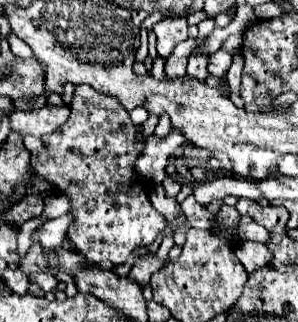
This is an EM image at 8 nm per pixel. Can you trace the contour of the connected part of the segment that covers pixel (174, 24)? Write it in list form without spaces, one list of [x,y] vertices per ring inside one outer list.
[[[177,17],[177,19],[163,19],[153,25],[153,31],[157,35],[157,51],[161,57],[169,57],[173,47],[181,41],[187,39],[187,19]]]

